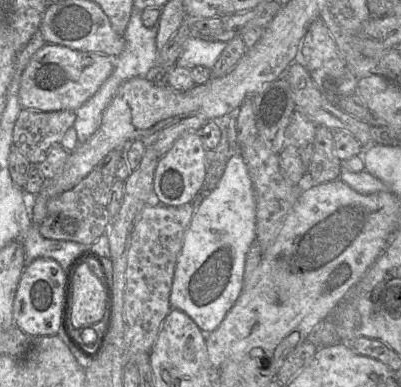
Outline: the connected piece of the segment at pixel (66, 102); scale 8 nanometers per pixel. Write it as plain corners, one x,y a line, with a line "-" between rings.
46,43
33,54
22,73
20,105
22,109
37,109
43,112
76,111
98,91
113,70
114,59
105,54

